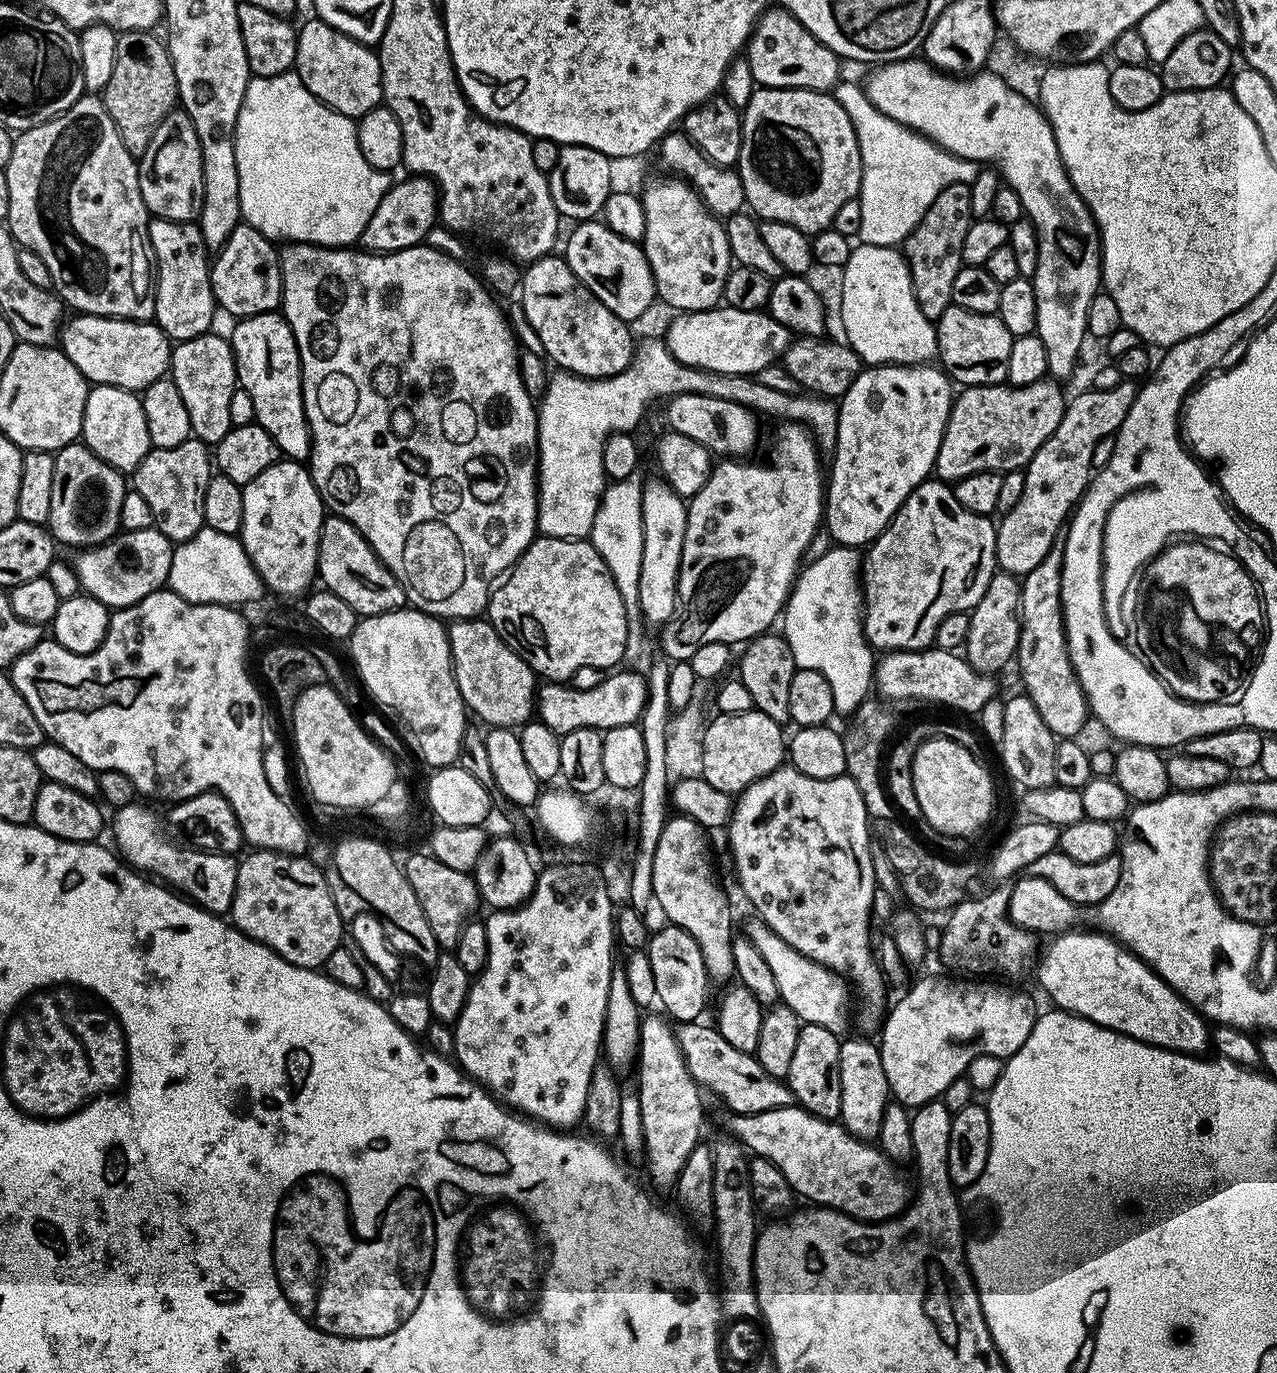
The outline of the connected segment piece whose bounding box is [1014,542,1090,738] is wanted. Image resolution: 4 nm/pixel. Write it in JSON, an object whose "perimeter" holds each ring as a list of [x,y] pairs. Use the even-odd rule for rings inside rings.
{"perimeter":[[[1057,542],[1030,570],[1022,577],[1020,586],[1020,641],[1016,647],[1015,663],[1020,663],[1020,680],[1024,683],[1023,691],[1034,702],[1042,722],[1057,738],[1076,738],[1081,734],[1084,723],[1090,720],[1088,699],[1084,697],[1082,686],[1068,657],[1066,634],[1064,633],[1064,611],[1062,610],[1062,558],[1064,545]]]}

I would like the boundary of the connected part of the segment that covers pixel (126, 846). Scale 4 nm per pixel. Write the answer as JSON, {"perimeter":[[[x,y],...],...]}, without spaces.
{"perimeter":[[[140,802],[115,809],[111,815],[110,832],[112,828],[116,835],[115,847],[131,867],[171,886],[177,893],[183,894],[208,912],[224,914],[231,909],[237,866],[237,861],[232,856],[222,856],[219,852],[202,852],[171,839],[164,840],[166,832],[162,827],[161,817],[159,820],[150,809],[143,808]]]}

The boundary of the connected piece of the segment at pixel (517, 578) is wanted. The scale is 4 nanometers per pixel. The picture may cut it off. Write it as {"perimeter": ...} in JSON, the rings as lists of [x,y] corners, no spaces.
{"perimeter":[[[537,535],[527,550],[520,555],[520,559],[512,565],[510,571],[491,589],[488,606],[486,609],[486,619],[488,623],[494,626],[494,630],[505,640],[516,653],[532,667],[537,677],[543,678],[548,682],[568,682],[571,681],[575,672],[584,666],[598,667],[603,670],[612,670],[617,667],[616,664],[624,656],[624,651],[630,648],[628,643],[628,633],[630,625],[626,606],[622,594],[618,594],[618,586],[598,550],[587,539],[582,540],[563,540],[553,536]]]}

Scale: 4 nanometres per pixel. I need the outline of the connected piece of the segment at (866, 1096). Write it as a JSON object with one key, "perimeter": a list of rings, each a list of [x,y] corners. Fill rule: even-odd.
{"perimeter":[[[847,1040],[840,1046],[840,1081],[842,1082],[842,1106],[839,1123],[860,1140],[875,1141],[880,1135],[882,1114],[890,1102],[886,1070],[882,1070],[879,1047],[868,1040]]]}

